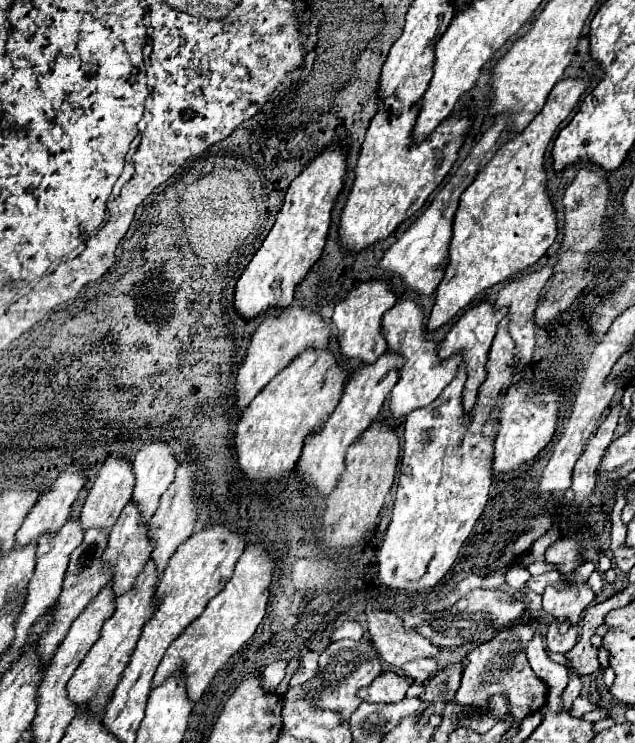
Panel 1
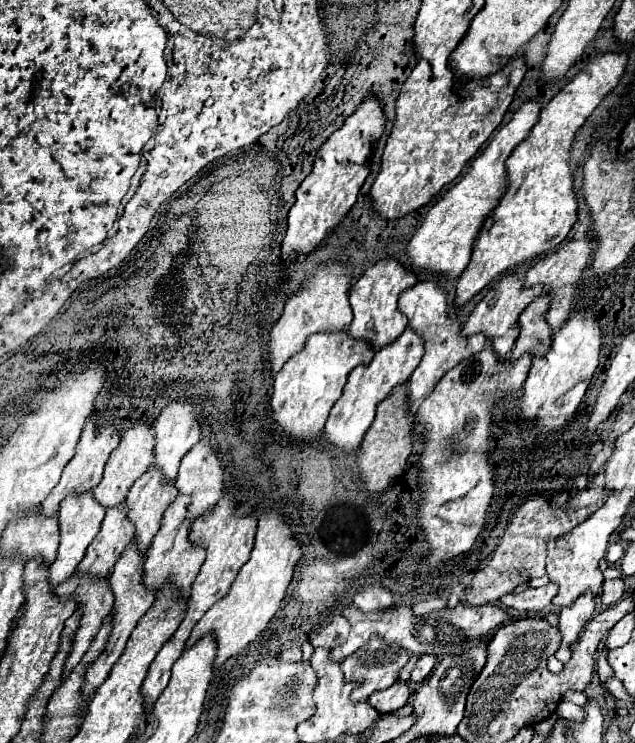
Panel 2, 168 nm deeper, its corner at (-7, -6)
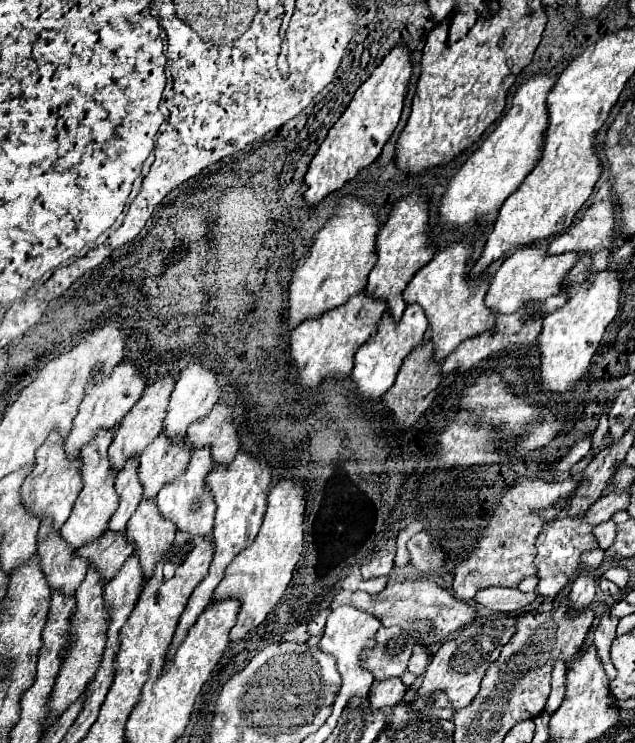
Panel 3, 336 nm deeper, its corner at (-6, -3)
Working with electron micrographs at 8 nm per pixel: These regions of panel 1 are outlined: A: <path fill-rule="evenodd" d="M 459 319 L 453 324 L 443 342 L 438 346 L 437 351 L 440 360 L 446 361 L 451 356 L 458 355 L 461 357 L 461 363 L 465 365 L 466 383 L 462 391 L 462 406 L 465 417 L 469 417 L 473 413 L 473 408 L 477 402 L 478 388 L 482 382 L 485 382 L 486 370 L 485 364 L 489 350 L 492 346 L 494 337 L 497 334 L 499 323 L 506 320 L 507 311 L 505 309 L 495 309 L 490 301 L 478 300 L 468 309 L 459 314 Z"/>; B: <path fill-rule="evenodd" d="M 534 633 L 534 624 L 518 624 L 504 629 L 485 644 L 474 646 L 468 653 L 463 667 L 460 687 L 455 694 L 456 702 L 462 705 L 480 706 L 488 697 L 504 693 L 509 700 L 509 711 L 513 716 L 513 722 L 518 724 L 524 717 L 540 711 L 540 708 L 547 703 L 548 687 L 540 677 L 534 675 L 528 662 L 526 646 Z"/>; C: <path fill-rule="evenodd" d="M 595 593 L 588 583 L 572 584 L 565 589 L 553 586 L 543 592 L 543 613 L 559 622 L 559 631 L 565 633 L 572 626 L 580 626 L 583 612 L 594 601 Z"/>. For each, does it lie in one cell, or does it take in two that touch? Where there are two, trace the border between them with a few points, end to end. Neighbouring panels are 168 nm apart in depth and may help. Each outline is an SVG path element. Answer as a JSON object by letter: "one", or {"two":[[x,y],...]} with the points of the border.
{"A":"one","B":"one","C":"one"}

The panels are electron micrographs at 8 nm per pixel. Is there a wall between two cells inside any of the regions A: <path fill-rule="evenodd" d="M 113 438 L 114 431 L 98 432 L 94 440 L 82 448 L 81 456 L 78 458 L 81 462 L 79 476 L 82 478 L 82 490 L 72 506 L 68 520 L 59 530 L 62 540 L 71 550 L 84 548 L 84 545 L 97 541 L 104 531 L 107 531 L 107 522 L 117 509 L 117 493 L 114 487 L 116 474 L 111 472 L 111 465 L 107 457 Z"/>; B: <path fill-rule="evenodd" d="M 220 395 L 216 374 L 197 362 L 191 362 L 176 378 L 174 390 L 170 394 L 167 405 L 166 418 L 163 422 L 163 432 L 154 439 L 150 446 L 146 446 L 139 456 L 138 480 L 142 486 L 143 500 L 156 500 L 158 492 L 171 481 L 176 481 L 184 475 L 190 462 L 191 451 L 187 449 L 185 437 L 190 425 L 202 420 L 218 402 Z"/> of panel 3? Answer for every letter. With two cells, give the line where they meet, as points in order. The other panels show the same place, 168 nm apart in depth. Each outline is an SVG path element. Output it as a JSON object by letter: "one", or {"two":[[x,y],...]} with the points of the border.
{"A":"one","B":{"two":[[162,432],[171,442],[184,440]]}}

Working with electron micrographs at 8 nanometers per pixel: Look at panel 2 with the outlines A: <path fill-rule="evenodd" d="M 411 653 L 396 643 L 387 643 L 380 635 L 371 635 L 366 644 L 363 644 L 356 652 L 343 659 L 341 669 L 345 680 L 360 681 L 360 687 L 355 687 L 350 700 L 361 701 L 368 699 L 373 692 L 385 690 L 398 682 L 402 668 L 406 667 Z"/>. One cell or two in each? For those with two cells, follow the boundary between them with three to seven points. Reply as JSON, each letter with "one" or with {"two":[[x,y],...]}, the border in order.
{"A":"one"}

